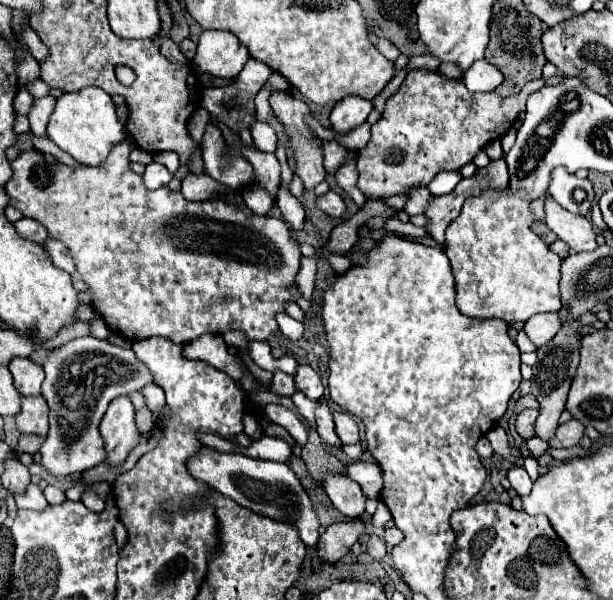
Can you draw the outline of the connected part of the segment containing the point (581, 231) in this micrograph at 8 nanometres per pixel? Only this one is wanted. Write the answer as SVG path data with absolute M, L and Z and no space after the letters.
M550 195L546 197L544 209L546 225L570 247L572 253L596 249L596 231L586 217L562 209Z

